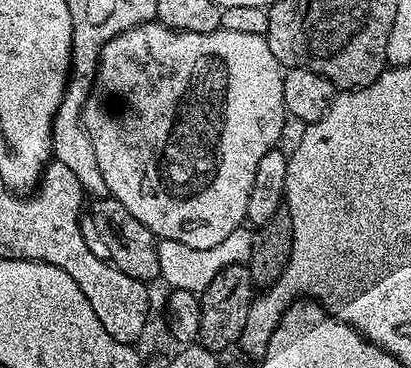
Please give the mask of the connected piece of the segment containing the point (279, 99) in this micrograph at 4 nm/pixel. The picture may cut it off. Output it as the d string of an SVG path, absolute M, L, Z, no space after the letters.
M158 21L143 23L134 29L126 29L109 41L104 49L98 72L98 87L104 92L93 94L84 109L84 128L88 130L90 145L94 145L94 153L98 156L98 165L102 168L102 177L106 177L106 189L111 198L117 199L146 229L156 234L157 240L169 239L182 241L182 245L190 245L190 249L210 249L210 245L218 245L218 241L226 241L234 229L238 229L247 220L246 201L250 201L250 189L254 185L254 169L258 169L258 161L266 157L279 143L280 134L284 131L284 98L282 85L284 71L279 61L270 53L267 38L254 33L230 33L226 30L214 33L186 33L172 31L163 27Z

